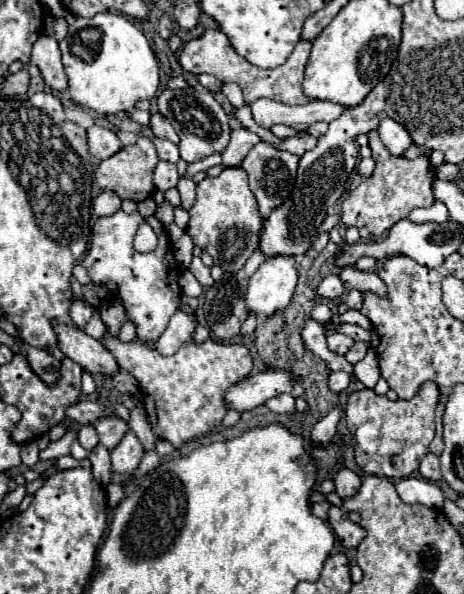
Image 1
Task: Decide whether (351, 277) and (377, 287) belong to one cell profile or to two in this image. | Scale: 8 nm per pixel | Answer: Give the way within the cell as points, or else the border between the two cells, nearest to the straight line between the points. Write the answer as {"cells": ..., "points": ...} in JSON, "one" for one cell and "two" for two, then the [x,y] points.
{"cells":"one","points":[[364,283]]}

